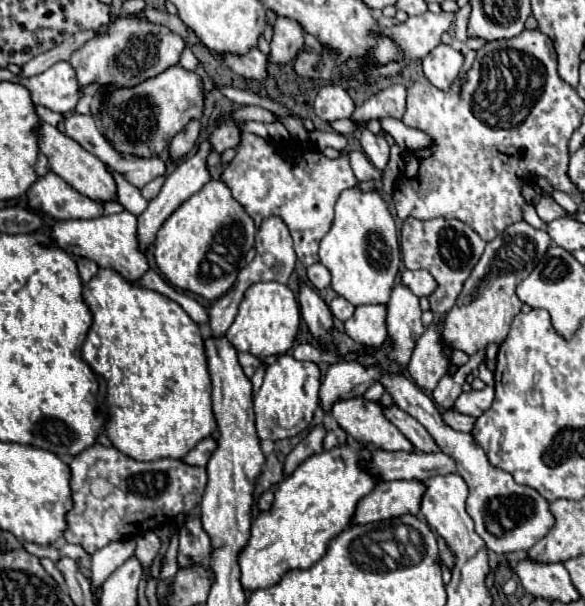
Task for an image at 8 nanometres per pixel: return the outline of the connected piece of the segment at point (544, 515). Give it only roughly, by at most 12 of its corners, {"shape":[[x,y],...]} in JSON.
{"shape":[[381,371],[399,409],[455,459],[467,513],[499,555],[551,529],[549,503],[495,469],[471,433],[451,429],[403,375]]}

